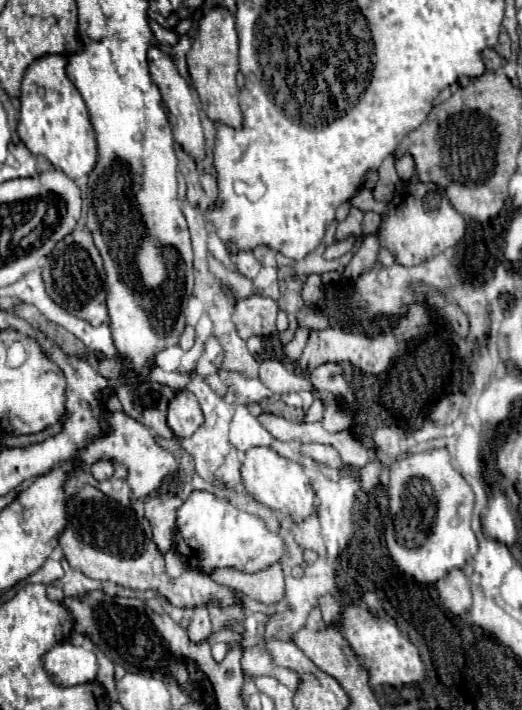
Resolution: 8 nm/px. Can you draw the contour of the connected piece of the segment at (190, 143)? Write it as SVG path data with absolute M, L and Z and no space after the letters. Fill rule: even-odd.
M152 44L148 50L148 66L150 66L150 76L152 80L158 84L160 92L162 92L162 106L164 112L170 120L172 132L174 132L174 140L180 142L180 146L198 162L204 158L204 134L202 134L202 126L200 126L200 118L198 118L198 108L192 100L192 92L186 84L186 80L180 76L176 60L168 54L168 50L160 48L160 44Z

